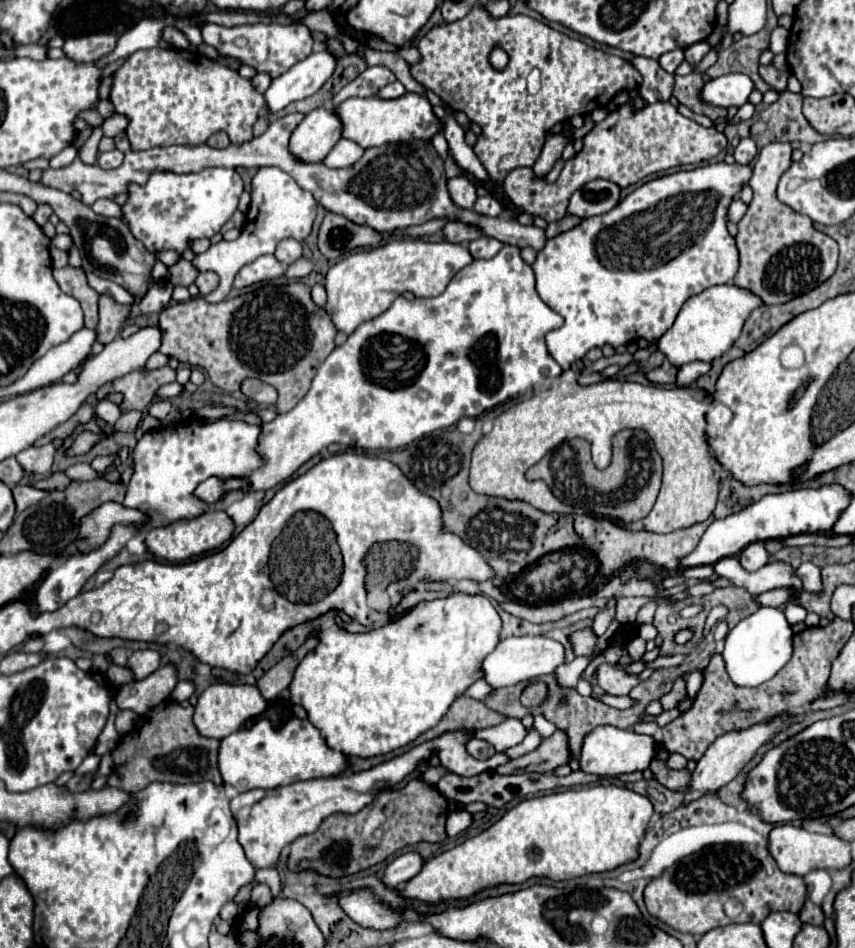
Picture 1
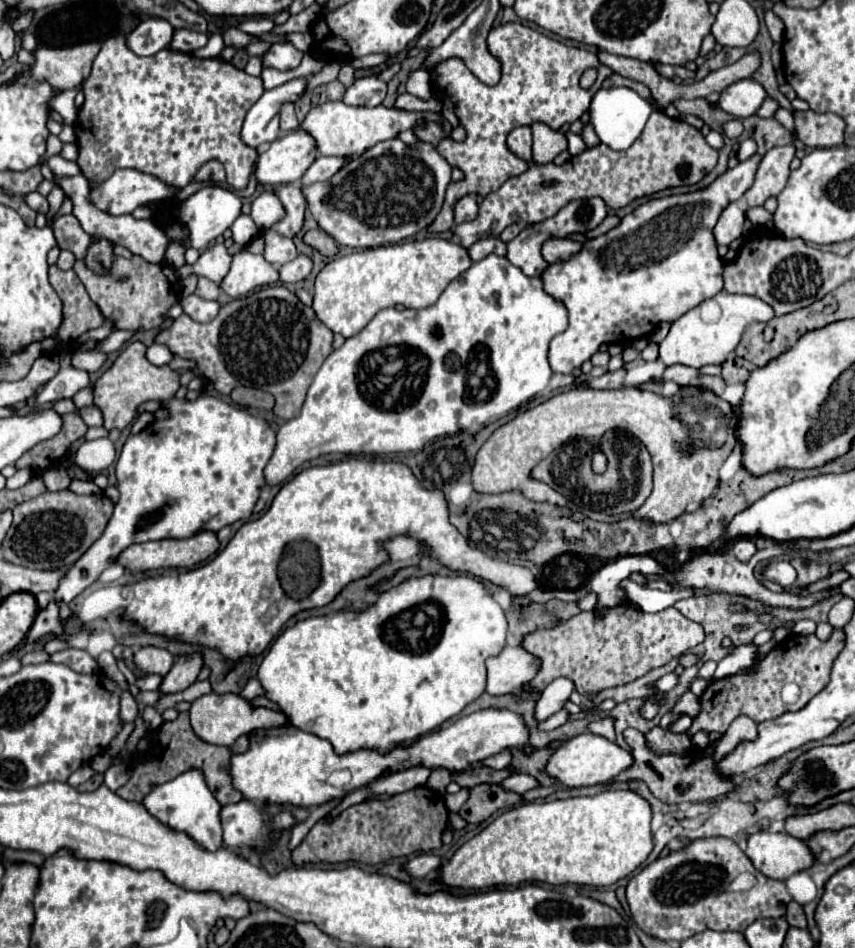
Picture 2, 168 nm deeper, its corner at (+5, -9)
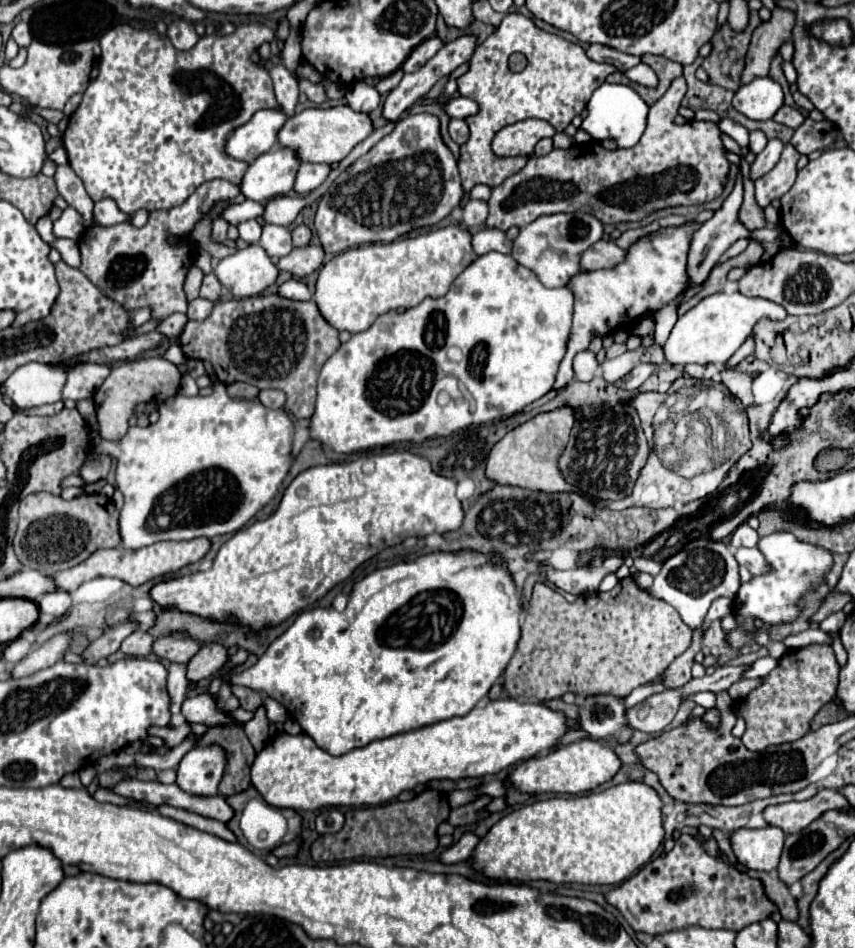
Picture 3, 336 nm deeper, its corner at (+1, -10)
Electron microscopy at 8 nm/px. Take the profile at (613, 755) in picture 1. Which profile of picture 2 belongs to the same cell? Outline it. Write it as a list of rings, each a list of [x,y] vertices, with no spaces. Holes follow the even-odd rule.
[[[586,732],[586,734],[574,736],[562,748],[558,748],[550,756],[550,760],[546,764],[546,772],[548,772],[548,776],[552,776],[562,786],[582,788],[582,786],[594,786],[594,784],[610,782],[612,778],[616,778],[620,774],[620,770],[626,770],[630,764],[632,764],[630,752],[622,750],[620,746],[616,746],[614,742],[610,742],[602,736],[594,736],[594,734]]]

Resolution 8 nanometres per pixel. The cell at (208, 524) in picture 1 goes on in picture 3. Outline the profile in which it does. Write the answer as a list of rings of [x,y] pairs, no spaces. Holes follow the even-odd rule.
[[[198,537],[198,539],[192,539],[192,541],[158,541],[150,547],[142,547],[142,549],[122,549],[122,547],[116,547],[116,549],[98,549],[96,553],[92,553],[86,561],[82,561],[80,565],[76,567],[70,567],[70,569],[64,569],[64,571],[58,571],[58,573],[50,573],[50,577],[54,577],[54,583],[58,585],[58,591],[66,591],[66,593],[72,593],[76,591],[82,583],[86,581],[92,581],[94,577],[100,577],[100,575],[106,575],[106,577],[118,577],[130,585],[142,585],[154,577],[162,577],[166,573],[174,573],[190,563],[196,563],[200,561],[206,553],[210,551],[210,541],[206,537]]]

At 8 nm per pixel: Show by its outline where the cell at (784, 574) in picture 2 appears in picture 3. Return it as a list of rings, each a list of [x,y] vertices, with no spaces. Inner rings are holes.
[[[752,547],[752,549],[738,549],[734,553],[736,561],[740,565],[744,565],[752,575],[758,575],[758,573],[766,573],[766,557],[762,557],[762,551],[758,547]]]

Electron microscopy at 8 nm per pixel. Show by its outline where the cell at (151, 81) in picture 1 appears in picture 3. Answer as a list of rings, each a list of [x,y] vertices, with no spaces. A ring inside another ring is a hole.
[[[248,23],[248,25],[240,25],[234,33],[218,37],[218,35],[204,35],[200,37],[200,41],[190,49],[190,51],[178,51],[174,49],[174,45],[170,45],[168,37],[160,37],[156,35],[156,31],[148,31],[148,29],[132,29],[130,25],[116,25],[110,31],[106,31],[100,39],[102,45],[102,57],[100,57],[100,73],[98,77],[88,85],[88,89],[84,91],[84,99],[80,103],[80,107],[72,113],[68,129],[64,131],[64,147],[68,151],[68,161],[70,167],[76,171],[76,175],[82,179],[88,195],[94,201],[100,201],[104,197],[112,197],[118,207],[132,215],[138,209],[146,209],[146,211],[154,211],[154,209],[170,209],[176,205],[182,205],[190,193],[194,193],[194,189],[198,185],[202,185],[204,181],[212,181],[216,177],[226,179],[234,185],[242,185],[242,177],[248,169],[246,161],[234,161],[234,157],[226,157],[226,137],[240,125],[244,125],[246,121],[250,121],[250,117],[258,111],[258,109],[266,109],[266,107],[278,107],[274,91],[272,91],[272,81],[270,75],[266,73],[264,67],[252,63],[250,55],[262,45],[262,43],[272,43],[274,41],[274,31],[266,25],[258,25],[258,23]]]

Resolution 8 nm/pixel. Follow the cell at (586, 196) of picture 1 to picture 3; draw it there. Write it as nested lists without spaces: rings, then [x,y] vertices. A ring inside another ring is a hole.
[[[556,213],[556,215],[544,215],[532,221],[530,225],[520,229],[520,235],[514,239],[512,257],[536,273],[536,277],[546,287],[564,287],[572,275],[580,271],[578,261],[580,255],[600,241],[604,235],[604,225],[598,221],[598,217],[590,213]]]

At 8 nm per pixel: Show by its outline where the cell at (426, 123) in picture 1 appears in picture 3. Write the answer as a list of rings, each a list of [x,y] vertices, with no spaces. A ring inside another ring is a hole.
[[[336,105],[330,109],[304,109],[294,117],[286,119],[286,125],[278,133],[278,143],[298,151],[300,161],[308,163],[338,163],[352,147],[362,143],[374,131],[372,119],[366,113],[356,113],[348,105]]]

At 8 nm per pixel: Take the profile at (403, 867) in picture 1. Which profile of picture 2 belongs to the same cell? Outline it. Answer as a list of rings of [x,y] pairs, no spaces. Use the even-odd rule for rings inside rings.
[[[422,854],[422,856],[416,856],[412,858],[408,864],[406,864],[406,870],[408,874],[412,874],[414,878],[424,878],[428,876],[432,870],[440,868],[442,864],[442,858],[436,856],[436,854]]]

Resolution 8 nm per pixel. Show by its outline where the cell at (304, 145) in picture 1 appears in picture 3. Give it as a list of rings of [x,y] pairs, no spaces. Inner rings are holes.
[[[278,149],[260,155],[248,167],[240,191],[246,199],[266,203],[272,197],[286,195],[294,187],[294,177],[298,173],[298,157],[290,149]]]

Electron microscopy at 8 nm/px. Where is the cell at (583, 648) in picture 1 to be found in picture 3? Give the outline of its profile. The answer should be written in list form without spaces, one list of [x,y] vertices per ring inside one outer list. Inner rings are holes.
[[[634,577],[622,579],[608,593],[594,591],[580,595],[574,603],[568,603],[546,583],[536,583],[526,609],[518,649],[506,667],[504,689],[512,699],[524,697],[528,701],[546,701],[562,697],[564,693],[574,693],[578,697],[614,695],[624,699],[632,689],[656,679],[678,655],[682,655],[690,647],[692,635],[694,629],[682,621],[680,613],[670,603],[640,589]]]

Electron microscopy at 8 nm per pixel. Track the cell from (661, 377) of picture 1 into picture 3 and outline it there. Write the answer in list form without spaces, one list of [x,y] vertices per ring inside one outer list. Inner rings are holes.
[[[686,365],[684,373],[694,377],[694,379],[710,379],[710,373],[708,373],[706,365]]]

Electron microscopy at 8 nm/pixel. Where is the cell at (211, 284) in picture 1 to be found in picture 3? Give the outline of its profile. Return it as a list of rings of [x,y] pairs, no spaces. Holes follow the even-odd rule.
[[[208,273],[204,275],[204,281],[202,281],[202,289],[200,289],[200,297],[216,303],[220,301],[220,295],[222,295],[222,285],[218,281],[218,277],[214,273]]]

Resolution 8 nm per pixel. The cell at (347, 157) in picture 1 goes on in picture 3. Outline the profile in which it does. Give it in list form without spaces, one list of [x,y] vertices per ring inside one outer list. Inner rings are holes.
[[[302,163],[298,169],[298,175],[296,175],[294,191],[300,195],[314,191],[318,185],[322,185],[326,181],[330,171],[332,171],[330,165],[306,165],[306,163]]]

